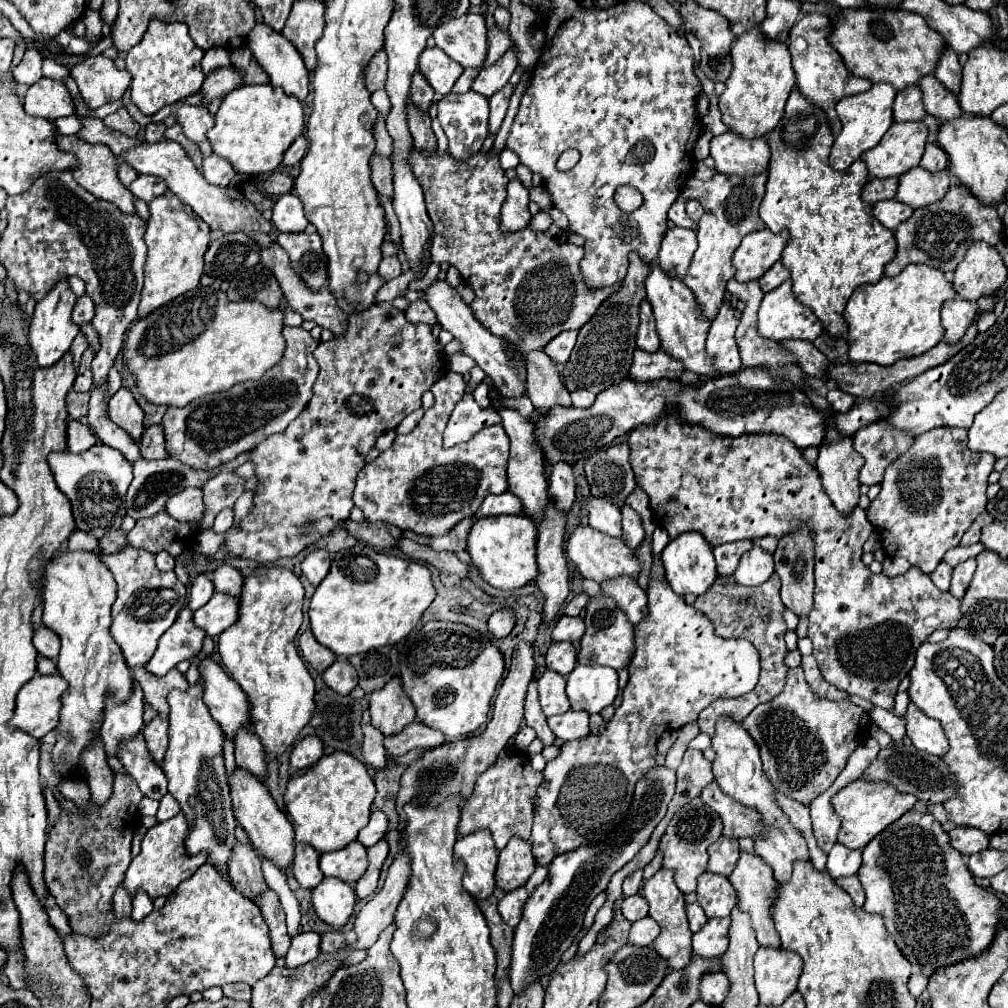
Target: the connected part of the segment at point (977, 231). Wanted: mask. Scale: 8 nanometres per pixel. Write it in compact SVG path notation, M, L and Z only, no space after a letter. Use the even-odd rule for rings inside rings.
M950 187L950 191L946 193L946 197L936 203L936 205L928 205L926 209L916 209L912 215L912 221L904 221L904 225L900 225L900 229L896 229L896 241L898 241L898 251L896 257L886 265L884 275L892 277L898 275L906 265L910 263L926 263L930 267L936 267L944 273L954 271L956 265L964 259L964 253L970 245L974 245L976 241L986 241L990 245L998 245L998 241L1002 241L1002 221L996 213L996 207L986 207L980 201L976 201L976 197L970 195L970 191L966 187Z

